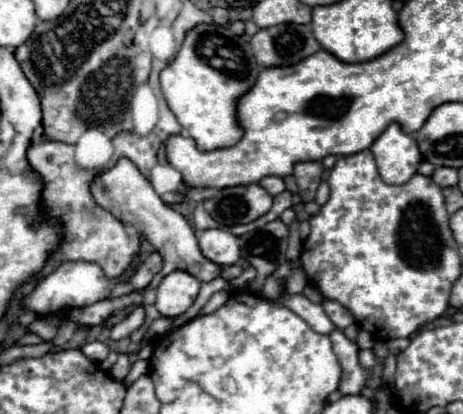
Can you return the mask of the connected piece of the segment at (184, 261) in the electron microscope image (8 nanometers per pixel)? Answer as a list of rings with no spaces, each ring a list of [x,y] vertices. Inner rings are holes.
[[[120,158],[114,168],[106,170],[92,182],[92,196],[102,208],[110,210],[122,224],[130,224],[136,230],[140,230],[162,256],[164,268],[150,282],[152,288],[156,288],[162,282],[162,278],[174,270],[186,270],[200,282],[212,282],[224,270],[222,266],[208,262],[208,258],[204,258],[204,254],[200,254],[196,234],[190,228],[190,224],[186,222],[186,218],[162,202],[162,198],[154,192],[152,184],[140,174],[140,170],[128,158]]]

